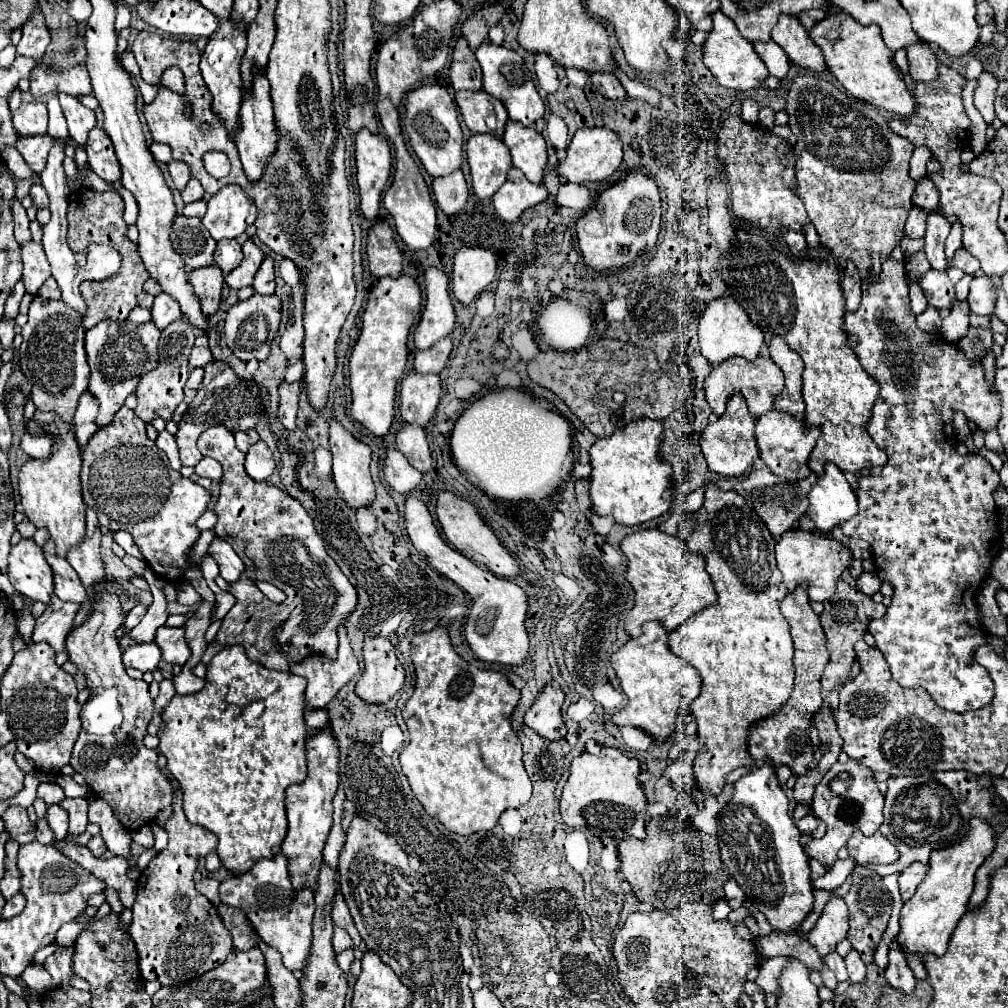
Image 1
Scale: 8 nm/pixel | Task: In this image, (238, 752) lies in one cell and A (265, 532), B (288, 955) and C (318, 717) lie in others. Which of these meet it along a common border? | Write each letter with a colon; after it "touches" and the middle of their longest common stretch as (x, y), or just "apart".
A: touches (255, 660)
B: touches (255, 862)
C: touches (305, 722)

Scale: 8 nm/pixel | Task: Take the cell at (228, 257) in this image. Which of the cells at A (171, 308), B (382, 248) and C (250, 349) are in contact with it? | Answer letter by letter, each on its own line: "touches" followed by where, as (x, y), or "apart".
A: apart
B: apart
C: apart

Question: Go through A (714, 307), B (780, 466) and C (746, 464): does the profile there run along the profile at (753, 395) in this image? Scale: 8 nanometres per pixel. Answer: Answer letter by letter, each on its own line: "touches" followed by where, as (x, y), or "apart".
A: touches (734, 356)
B: touches (764, 412)
C: touches (744, 401)

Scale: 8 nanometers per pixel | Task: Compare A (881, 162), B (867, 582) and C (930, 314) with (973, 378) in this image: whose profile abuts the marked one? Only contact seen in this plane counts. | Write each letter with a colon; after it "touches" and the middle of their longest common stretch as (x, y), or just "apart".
A: touches (880, 270)
B: touches (877, 576)
C: touches (923, 330)

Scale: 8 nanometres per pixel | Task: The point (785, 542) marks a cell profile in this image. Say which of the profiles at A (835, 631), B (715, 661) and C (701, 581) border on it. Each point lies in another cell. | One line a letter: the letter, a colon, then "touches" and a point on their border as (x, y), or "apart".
A: touches (833, 591)
B: touches (778, 568)
C: apart

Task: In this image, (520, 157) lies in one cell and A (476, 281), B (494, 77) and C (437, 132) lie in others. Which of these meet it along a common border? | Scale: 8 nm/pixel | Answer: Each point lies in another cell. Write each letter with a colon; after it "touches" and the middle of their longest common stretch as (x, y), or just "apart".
A: apart
B: touches (521, 122)
C: apart

